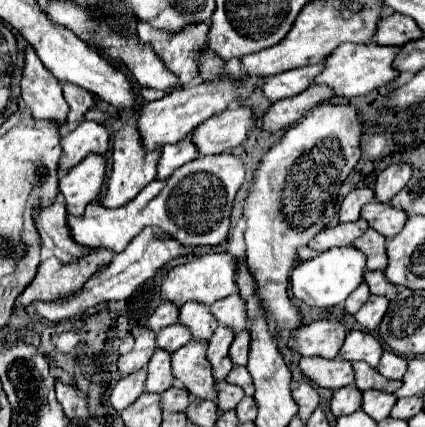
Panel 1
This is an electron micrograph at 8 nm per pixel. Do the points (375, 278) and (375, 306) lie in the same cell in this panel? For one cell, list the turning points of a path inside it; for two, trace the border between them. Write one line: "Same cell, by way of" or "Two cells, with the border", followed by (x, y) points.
Two cells, with the border (372, 295), (384, 296), (385, 298), (388, 298), (390, 301)

